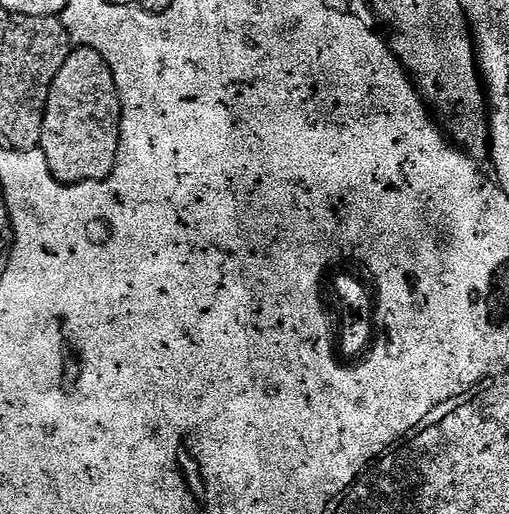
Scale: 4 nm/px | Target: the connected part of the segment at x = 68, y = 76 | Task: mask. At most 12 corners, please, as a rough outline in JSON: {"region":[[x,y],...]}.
{"region":[[69,50],[39,146],[58,182],[111,173],[120,148],[114,73]]}

